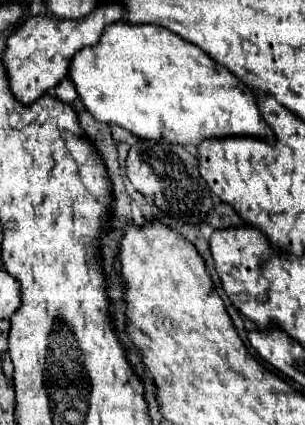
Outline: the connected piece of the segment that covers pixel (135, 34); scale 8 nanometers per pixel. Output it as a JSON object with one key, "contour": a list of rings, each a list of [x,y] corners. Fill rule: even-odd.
{"contour":[[[126,21],[108,25],[96,45],[84,47],[72,57],[70,77],[94,119],[108,125],[120,125],[146,141],[198,147],[204,139],[254,137],[264,139],[266,143],[276,143],[274,131],[260,115],[256,93],[240,83],[240,79],[236,79],[224,65],[218,65],[204,55],[200,47],[172,35],[172,31],[164,27],[140,27]]]}

